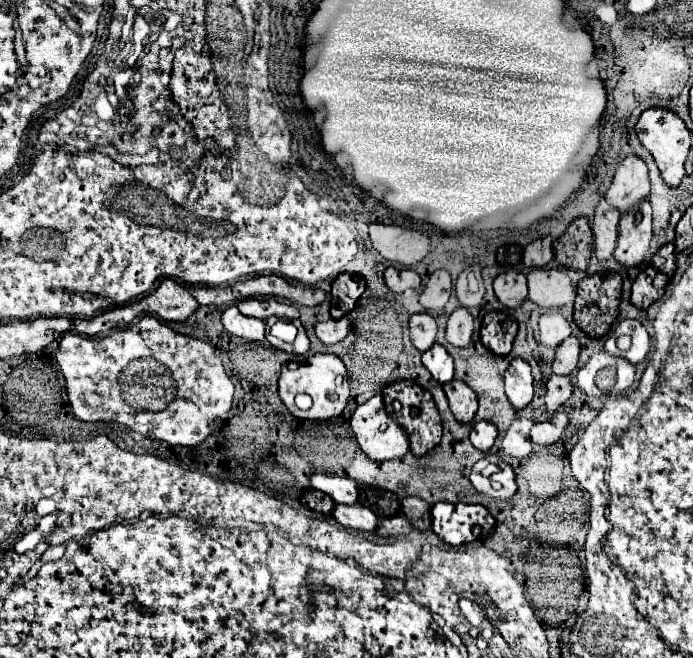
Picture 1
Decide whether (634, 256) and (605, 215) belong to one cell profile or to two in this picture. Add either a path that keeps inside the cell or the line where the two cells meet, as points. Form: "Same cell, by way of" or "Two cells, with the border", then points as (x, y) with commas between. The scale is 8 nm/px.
Two cells, with the border (613, 257), (617, 245), (617, 238), (619, 235), (618, 225), (621, 213)

